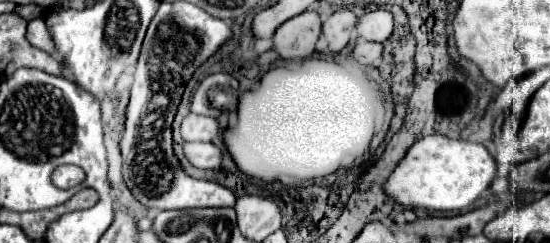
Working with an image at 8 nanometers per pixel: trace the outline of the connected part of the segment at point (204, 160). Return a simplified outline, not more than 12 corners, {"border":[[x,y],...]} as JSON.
{"border":[[183,143],[187,161],[219,169],[221,151],[213,143]]}

